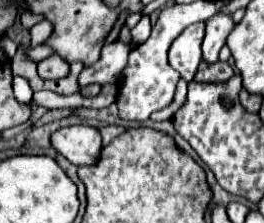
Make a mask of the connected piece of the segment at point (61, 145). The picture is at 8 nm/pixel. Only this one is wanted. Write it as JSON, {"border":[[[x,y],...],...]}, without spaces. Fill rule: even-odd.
{"border":[[[89,125],[63,127],[51,135],[51,143],[63,157],[67,157],[77,167],[95,165],[103,149],[99,131]]]}

